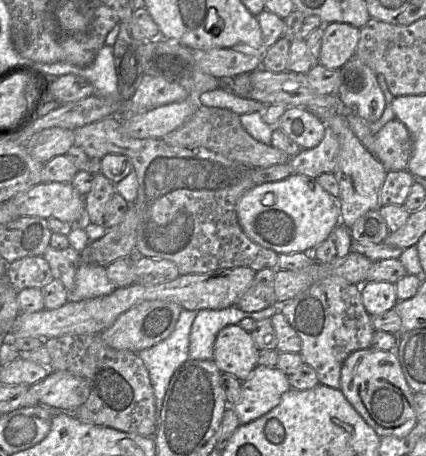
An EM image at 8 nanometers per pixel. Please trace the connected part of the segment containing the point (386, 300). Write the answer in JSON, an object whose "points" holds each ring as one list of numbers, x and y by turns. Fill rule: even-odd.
{"points":[[370,281,361,285,361,298,370,316,385,313,398,302,395,284,382,281]]}

